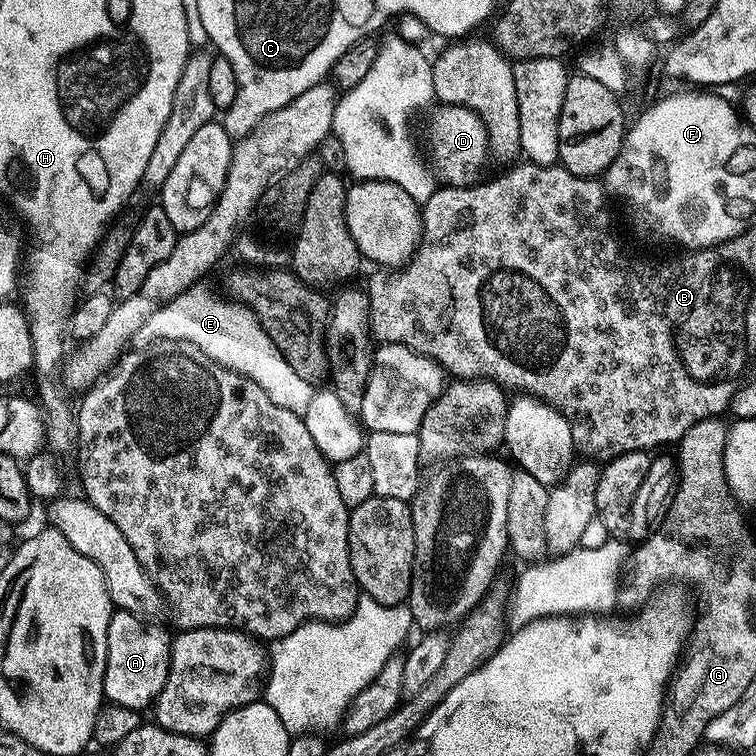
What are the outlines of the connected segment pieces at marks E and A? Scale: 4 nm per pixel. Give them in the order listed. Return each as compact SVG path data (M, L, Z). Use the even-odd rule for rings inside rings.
M193 286L180 296L175 296L173 300L153 307L156 309L145 315L142 326L133 334L131 343L143 346L154 340L188 340L194 346L198 346L198 350L202 350L207 356L214 358L214 362L227 368L233 368L235 372L241 372L246 378L258 382L258 386L262 386L262 390L266 390L266 394L270 394L270 402L303 416L306 406L310 406L314 384L303 378L298 378L297 372L291 368L290 362L286 362L286 358L282 358L278 346L274 346L274 342L266 334L264 327L260 325L260 319L252 313L251 309L226 298L218 300L214 296L207 296L199 288Z
M113 611L108 627L106 646L106 674L104 675L104 699L109 704L144 710L166 686L168 667L172 657L172 641L169 633L155 628L155 623L129 612Z

